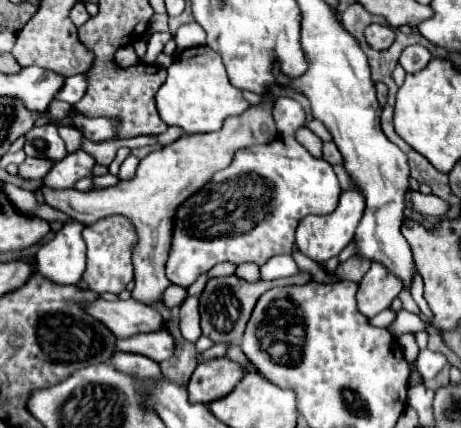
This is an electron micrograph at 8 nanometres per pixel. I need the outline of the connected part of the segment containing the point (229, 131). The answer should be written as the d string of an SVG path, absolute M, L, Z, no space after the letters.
M266 93L260 105L250 107L238 117L226 119L220 131L206 133L206 135L184 135L172 145L166 145L148 157L144 157L136 169L136 175L128 181L120 181L114 187L96 189L96 191L76 191L76 189L52 189L46 185L40 185L40 191L44 195L44 201L70 215L72 219L90 225L102 217L110 215L126 215L136 231L138 231L138 245L134 249L134 291L132 299L154 307L164 321L164 329L168 329L168 323L172 319L170 309L162 303L162 293L166 287L170 287L170 281L164 275L164 263L166 255L170 251L170 239L172 239L172 227L174 227L174 215L180 203L184 203L194 191L198 191L204 183L210 181L210 177L228 167L234 153L238 149L246 149L252 145L270 143L276 137L276 123L272 119L272 105L266 101L270 93Z

